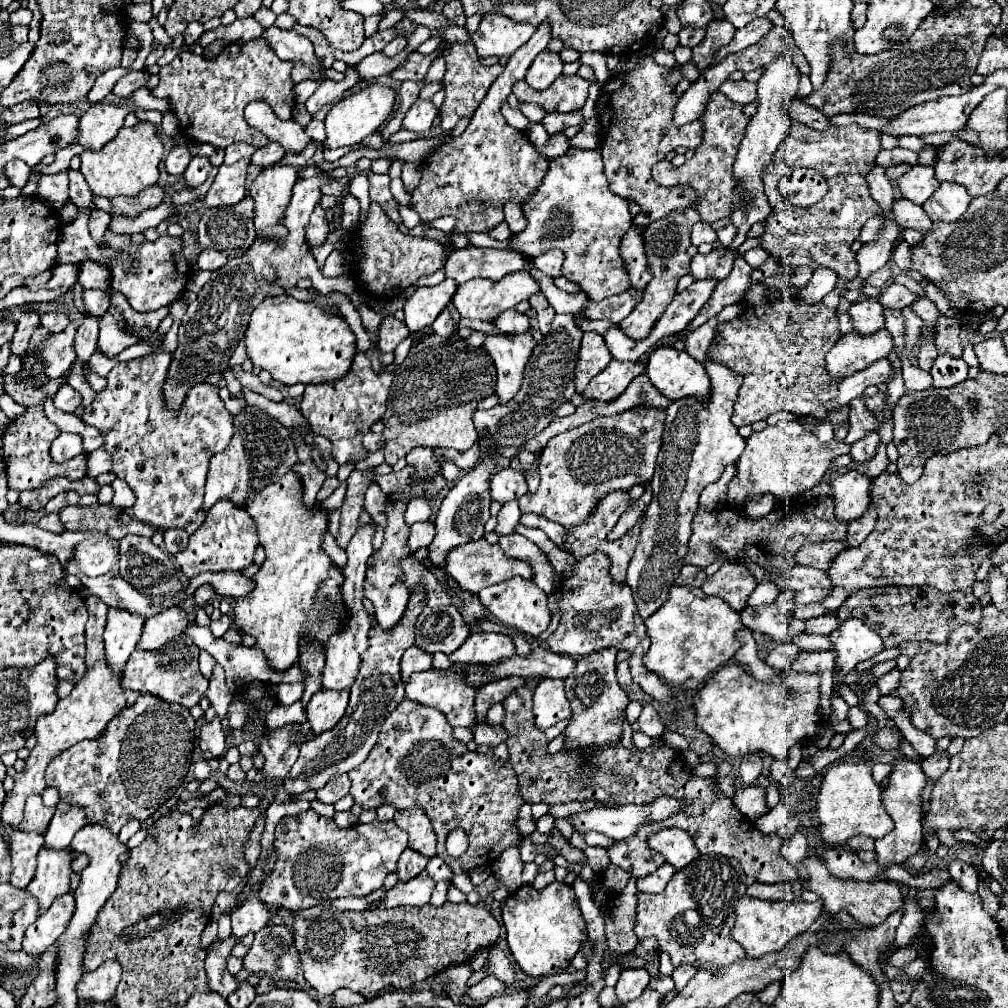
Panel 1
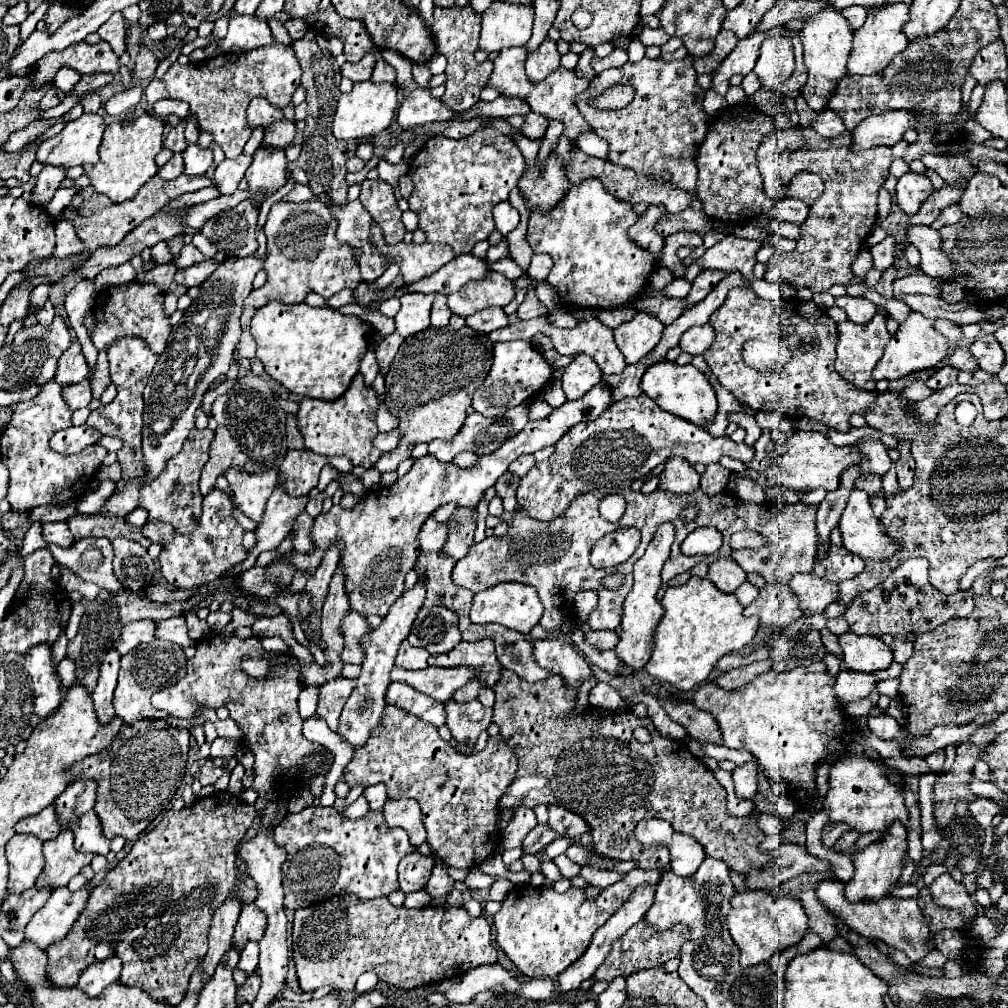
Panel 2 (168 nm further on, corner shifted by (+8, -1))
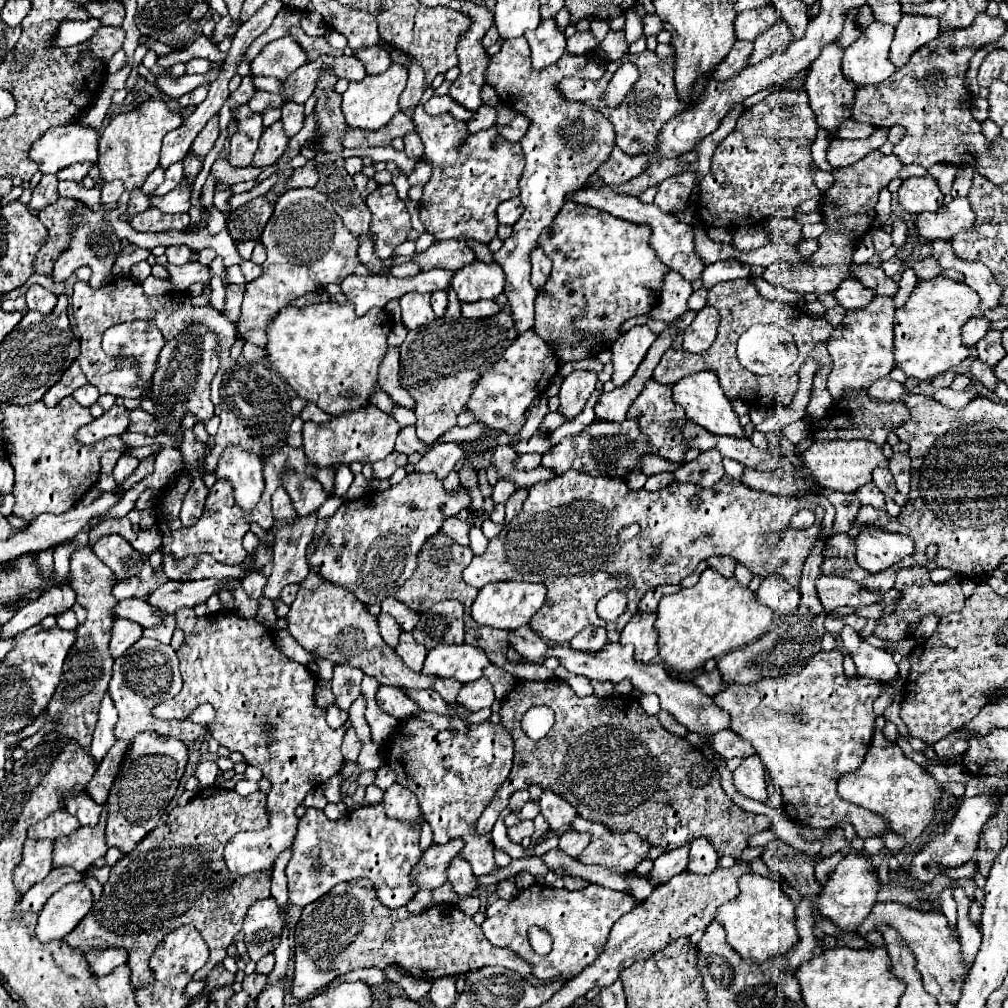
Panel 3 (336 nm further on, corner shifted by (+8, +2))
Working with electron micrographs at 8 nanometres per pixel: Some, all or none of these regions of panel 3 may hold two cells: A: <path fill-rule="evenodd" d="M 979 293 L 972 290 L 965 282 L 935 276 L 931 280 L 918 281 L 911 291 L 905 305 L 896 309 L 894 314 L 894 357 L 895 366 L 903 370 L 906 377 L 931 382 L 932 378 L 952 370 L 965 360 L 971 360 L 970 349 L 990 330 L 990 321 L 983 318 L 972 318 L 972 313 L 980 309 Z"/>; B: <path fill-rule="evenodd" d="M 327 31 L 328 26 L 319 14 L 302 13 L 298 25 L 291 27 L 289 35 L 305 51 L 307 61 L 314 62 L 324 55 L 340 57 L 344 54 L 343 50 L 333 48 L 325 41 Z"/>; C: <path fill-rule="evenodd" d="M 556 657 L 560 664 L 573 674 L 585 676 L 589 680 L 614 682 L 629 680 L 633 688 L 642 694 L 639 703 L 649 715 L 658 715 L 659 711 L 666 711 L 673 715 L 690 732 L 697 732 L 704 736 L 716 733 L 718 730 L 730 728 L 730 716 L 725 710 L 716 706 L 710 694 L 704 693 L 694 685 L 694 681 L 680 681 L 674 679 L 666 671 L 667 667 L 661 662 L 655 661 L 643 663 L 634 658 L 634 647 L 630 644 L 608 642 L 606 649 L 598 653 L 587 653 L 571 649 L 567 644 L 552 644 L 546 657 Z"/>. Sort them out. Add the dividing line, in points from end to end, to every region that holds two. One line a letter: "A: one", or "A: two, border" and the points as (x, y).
A: two, border (971, 318), (959, 331), (961, 339), (970, 348)
B: two, border (298, 25), (308, 35), (323, 37)
C: two, border (642, 695), (653, 693), (658, 698), (662, 710)

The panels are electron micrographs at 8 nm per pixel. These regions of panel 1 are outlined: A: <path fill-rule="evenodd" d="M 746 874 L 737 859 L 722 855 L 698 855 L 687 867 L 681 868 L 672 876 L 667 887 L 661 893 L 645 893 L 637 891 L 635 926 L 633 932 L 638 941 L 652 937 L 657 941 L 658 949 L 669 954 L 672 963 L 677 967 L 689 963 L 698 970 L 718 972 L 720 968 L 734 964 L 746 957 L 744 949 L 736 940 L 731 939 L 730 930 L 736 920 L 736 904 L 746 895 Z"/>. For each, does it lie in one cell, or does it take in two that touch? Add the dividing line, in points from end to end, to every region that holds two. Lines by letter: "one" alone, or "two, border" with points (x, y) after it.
A: one

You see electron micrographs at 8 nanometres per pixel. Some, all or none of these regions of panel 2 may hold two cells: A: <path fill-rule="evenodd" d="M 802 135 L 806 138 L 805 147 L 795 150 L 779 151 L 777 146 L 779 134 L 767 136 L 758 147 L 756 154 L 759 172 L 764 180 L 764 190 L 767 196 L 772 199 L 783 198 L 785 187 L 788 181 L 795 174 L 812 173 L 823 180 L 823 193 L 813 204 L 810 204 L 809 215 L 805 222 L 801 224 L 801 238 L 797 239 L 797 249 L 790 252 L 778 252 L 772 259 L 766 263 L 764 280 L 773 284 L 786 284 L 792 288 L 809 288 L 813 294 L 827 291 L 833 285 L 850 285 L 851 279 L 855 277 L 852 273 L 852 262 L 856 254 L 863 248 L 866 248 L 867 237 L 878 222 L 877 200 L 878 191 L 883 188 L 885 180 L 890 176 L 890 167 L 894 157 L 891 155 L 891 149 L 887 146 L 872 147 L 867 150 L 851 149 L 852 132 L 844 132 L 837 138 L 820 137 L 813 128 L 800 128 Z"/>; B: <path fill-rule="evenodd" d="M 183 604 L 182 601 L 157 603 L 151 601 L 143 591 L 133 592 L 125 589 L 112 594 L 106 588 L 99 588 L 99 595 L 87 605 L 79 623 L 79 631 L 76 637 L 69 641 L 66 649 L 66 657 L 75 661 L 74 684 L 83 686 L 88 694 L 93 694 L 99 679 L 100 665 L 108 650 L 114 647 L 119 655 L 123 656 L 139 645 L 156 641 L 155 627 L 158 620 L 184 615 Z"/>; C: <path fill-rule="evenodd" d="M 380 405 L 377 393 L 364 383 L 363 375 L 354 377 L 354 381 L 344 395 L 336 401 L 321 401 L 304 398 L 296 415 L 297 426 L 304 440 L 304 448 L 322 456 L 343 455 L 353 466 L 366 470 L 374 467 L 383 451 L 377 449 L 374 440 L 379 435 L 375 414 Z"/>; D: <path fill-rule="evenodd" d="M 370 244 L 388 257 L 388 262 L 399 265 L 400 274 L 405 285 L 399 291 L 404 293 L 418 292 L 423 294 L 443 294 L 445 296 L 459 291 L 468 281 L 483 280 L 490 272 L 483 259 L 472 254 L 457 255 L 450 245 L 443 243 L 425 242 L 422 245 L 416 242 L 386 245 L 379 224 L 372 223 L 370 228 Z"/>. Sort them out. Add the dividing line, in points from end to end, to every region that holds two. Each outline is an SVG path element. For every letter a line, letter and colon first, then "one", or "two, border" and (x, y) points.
A: one
B: two, border (156, 622), (151, 618), (129, 622), (120, 631), (112, 644), (113, 646)
C: one
D: two, border (457, 256), (430, 275), (405, 284)

